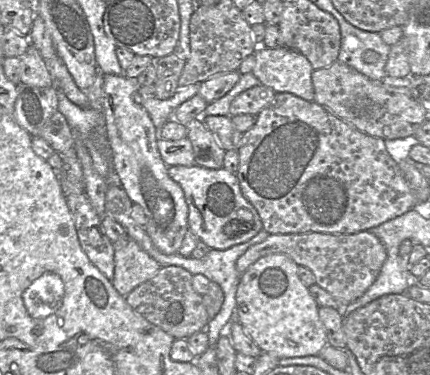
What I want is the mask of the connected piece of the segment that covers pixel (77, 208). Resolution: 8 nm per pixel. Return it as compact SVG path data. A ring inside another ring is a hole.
M85 193L65 196L67 206L73 214L75 228L82 250L89 260L111 282L114 276L113 242L101 226L101 216L96 212Z

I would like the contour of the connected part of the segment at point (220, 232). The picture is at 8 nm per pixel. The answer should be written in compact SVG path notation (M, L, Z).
M198 165L169 166L168 174L184 191L188 206L188 228L210 249L226 250L232 246L244 243L254 237L258 224L239 219L237 211L241 208L257 211L243 196L235 173L224 167L208 169Z

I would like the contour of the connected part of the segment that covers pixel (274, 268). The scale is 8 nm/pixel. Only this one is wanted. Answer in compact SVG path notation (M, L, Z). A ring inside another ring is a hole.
M270 254L258 259L240 278L236 293L237 320L252 341L270 356L279 359L318 356L328 345L326 331L319 318L319 306L298 276L298 265L283 254Z

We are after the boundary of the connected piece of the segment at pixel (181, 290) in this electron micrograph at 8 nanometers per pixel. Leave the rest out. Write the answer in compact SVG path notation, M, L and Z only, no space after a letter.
M180 266L161 267L151 279L125 296L125 300L133 310L175 339L187 339L195 333L205 331L210 321L203 297L192 286L192 277L189 271Z

